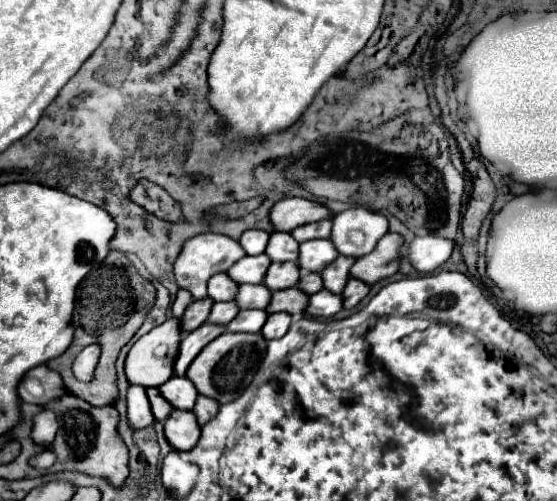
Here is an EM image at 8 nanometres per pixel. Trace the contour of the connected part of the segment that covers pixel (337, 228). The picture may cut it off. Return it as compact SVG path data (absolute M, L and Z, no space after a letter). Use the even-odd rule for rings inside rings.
M353 207L333 217L331 241L339 255L359 259L371 253L377 241L387 233L389 223L383 213Z

